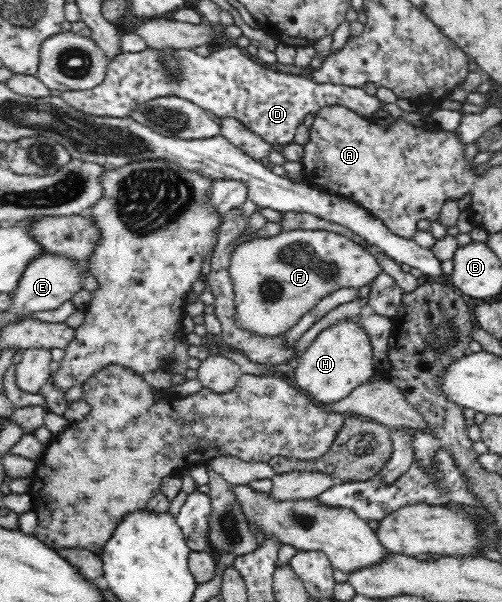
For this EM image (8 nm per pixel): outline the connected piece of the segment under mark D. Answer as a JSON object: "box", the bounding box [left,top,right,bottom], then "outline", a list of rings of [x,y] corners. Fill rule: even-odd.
{"box":[60,46,385,148],"outline":[[[237,46],[219,49],[207,57],[197,55],[192,49],[179,49],[171,54],[179,66],[177,75],[170,75],[174,70],[164,66],[160,50],[145,48],[137,53],[121,52],[109,60],[103,83],[85,91],[62,92],[60,99],[87,115],[122,118],[130,116],[141,103],[176,96],[195,103],[217,119],[237,119],[276,148],[293,143],[295,129],[303,124],[305,117],[317,116],[323,107],[342,106],[369,117],[385,106],[359,87],[315,83],[307,77],[268,69],[266,65],[253,62],[247,52]]]}

